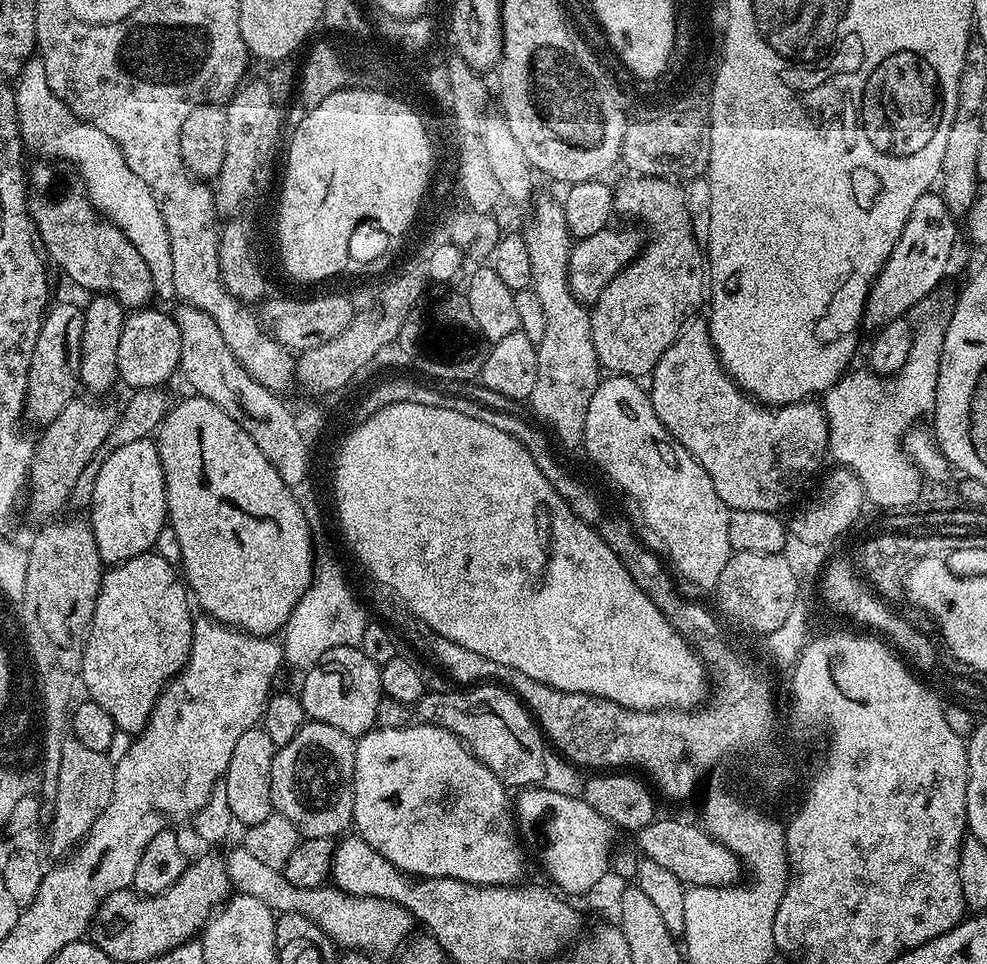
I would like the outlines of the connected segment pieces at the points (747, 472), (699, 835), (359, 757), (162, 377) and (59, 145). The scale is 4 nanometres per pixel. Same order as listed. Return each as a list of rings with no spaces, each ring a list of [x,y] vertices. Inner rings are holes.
[[[696,318],[685,323],[678,338],[658,358],[650,373],[650,395],[654,414],[670,430],[670,434],[690,455],[699,462],[702,470],[710,474],[718,498],[730,510],[766,510],[779,513],[800,491],[804,483],[815,474],[828,450],[828,419],[823,407],[815,399],[803,400],[801,404],[769,406],[752,399],[742,392],[728,376],[708,333],[708,325]]]
[[[653,819],[635,833],[634,840],[640,847],[639,855],[645,860],[653,860],[670,870],[681,883],[693,888],[714,886],[715,888],[731,888],[742,876],[740,859],[726,846],[722,846],[713,836],[708,835],[699,823],[687,824],[684,820]],[[741,872],[741,876],[740,876]]]
[[[421,722],[407,728],[373,728],[356,740],[352,775],[355,835],[412,878],[454,878],[482,886],[516,886],[524,876],[524,852],[512,829],[509,789],[452,732]]]
[[[149,306],[133,311],[125,315],[122,326],[122,339],[118,342],[118,370],[120,380],[129,384],[129,389],[137,390],[142,388],[157,388],[164,386],[172,375],[177,375],[181,367],[180,355],[182,354],[182,338],[176,325],[175,319],[164,312],[159,312],[156,306]]]
[[[33,58],[24,63],[24,69],[15,77],[16,109],[18,110],[18,126],[20,127],[20,139],[23,147],[32,152],[37,152],[37,157],[52,158],[57,156],[60,160],[69,160],[80,171],[84,179],[83,187],[86,195],[92,201],[92,207],[110,221],[142,254],[146,266],[150,266],[150,278],[157,297],[164,300],[172,300],[176,295],[174,290],[174,262],[170,259],[170,234],[166,234],[166,222],[162,222],[162,214],[158,210],[158,202],[126,166],[126,158],[122,158],[122,152],[98,126],[79,120],[67,106],[50,90],[46,82],[46,70],[39,58]]]

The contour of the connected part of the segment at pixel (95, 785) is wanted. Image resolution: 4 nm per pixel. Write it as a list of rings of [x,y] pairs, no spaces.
[[[75,738],[65,739],[60,747],[58,766],[58,794],[54,822],[50,827],[52,837],[48,844],[56,858],[69,855],[88,835],[96,819],[110,806],[110,794],[114,794],[114,764],[103,752],[86,750]]]

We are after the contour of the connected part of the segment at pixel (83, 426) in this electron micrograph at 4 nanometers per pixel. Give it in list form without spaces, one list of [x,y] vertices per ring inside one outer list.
[[[73,398],[62,409],[62,414],[54,418],[43,429],[44,432],[36,444],[36,456],[32,460],[32,468],[28,471],[28,488],[32,492],[32,512],[36,516],[52,518],[61,507],[67,505],[70,494],[78,482],[86,464],[94,458],[96,452],[104,447],[104,441],[116,423],[118,412],[108,404],[95,404],[95,399]]]

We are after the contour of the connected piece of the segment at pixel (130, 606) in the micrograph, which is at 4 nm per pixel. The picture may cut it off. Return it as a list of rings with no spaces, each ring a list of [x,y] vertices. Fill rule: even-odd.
[[[144,552],[125,562],[109,567],[100,579],[100,593],[92,615],[92,627],[84,641],[84,657],[80,667],[82,688],[87,699],[94,701],[110,718],[114,718],[121,733],[138,734],[148,724],[150,714],[173,676],[188,665],[192,645],[192,621],[194,612],[188,609],[190,593],[171,560],[162,558],[157,552]]]

